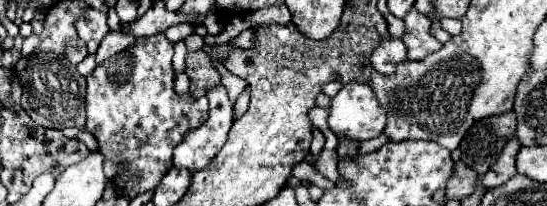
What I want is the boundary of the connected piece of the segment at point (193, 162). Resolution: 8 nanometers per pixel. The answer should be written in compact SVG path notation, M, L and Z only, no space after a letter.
M213 87L207 91L209 119L201 127L185 133L185 139L173 151L173 165L189 171L207 167L227 140L233 123L231 101L225 87Z

